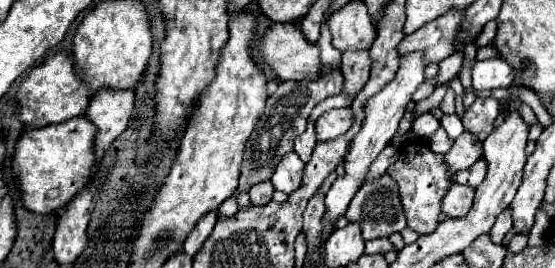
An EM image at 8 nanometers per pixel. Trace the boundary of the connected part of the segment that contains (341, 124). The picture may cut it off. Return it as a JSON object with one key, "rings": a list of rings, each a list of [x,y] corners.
{"rings":[[[334,108],[324,112],[316,120],[316,140],[328,142],[342,136],[354,122],[354,114],[350,108]]]}

